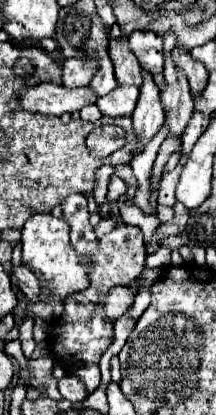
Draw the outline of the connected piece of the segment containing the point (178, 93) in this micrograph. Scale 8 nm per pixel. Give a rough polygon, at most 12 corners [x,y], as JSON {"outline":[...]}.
{"outline":[[165,34],[165,106],[169,132],[181,136],[193,96],[185,74],[173,64],[177,40]]}

